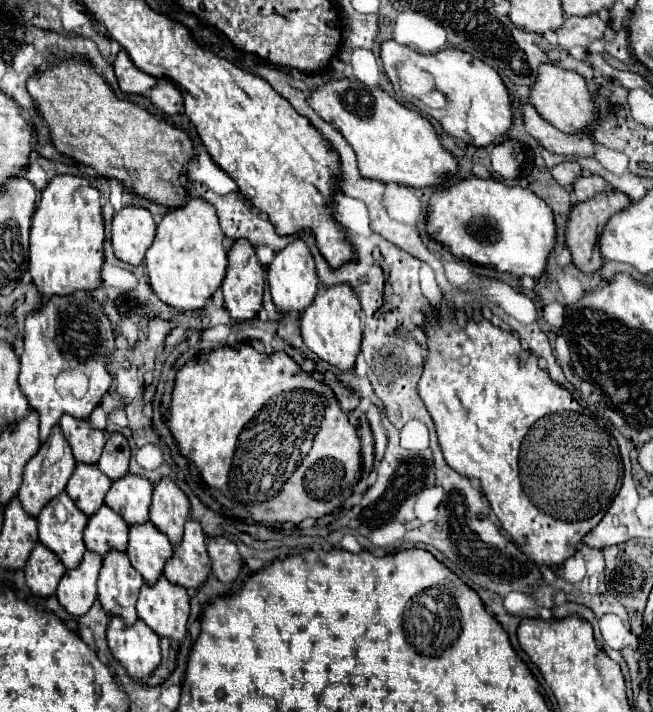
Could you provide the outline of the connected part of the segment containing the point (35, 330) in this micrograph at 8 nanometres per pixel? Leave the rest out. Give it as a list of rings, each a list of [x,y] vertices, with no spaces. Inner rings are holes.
[[[75,292],[69,298],[51,298],[41,304],[39,312],[27,318],[19,386],[29,402],[29,408],[39,414],[41,442],[49,438],[51,428],[59,424],[63,414],[69,414],[77,420],[89,418],[113,382],[105,368],[113,352],[113,326],[109,324],[101,304],[87,292]],[[63,374],[77,374],[87,382],[81,390],[73,388],[73,384],[57,384],[59,376]]]

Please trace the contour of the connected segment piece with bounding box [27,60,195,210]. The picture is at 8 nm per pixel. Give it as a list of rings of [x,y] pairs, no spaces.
[[[61,60],[59,64],[53,64],[47,72],[33,76],[27,82],[27,90],[33,96],[39,114],[47,122],[51,130],[51,140],[61,154],[73,158],[79,164],[91,166],[103,178],[123,182],[123,186],[133,194],[143,196],[169,210],[179,208],[187,202],[187,188],[179,182],[179,178],[187,176],[185,166],[193,160],[195,148],[193,140],[183,128],[159,120],[141,106],[119,100],[109,84],[103,80],[103,76],[99,76],[89,64],[79,64],[79,60]]]

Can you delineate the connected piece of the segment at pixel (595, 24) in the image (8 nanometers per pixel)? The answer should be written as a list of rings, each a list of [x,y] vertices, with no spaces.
[[[565,16],[563,26],[555,30],[559,46],[569,50],[571,46],[587,46],[591,40],[603,38],[607,24],[597,16]]]

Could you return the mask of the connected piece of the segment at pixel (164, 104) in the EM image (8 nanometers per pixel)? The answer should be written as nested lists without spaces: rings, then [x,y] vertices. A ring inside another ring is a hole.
[[[159,82],[151,90],[149,100],[159,110],[163,110],[165,114],[179,114],[183,110],[183,96],[181,96],[181,92],[177,90],[175,84],[169,84],[169,82]]]

